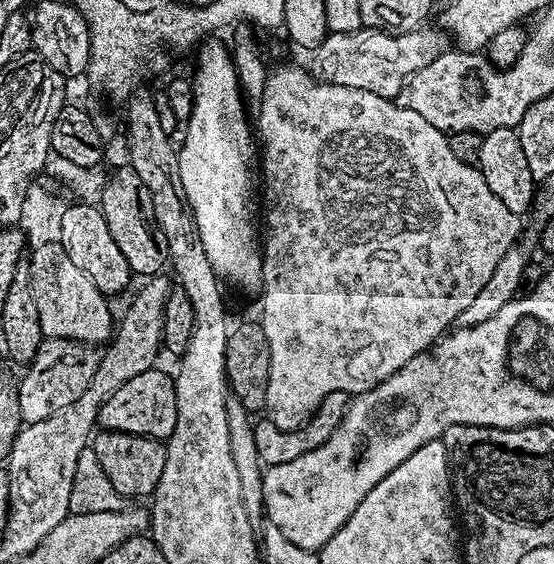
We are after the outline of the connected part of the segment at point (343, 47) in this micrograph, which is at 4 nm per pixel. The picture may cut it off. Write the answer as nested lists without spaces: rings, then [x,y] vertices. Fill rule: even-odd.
[[[364,26],[355,32],[329,32],[325,41],[312,53],[312,75],[326,84],[367,90],[386,98],[398,97],[405,81],[440,55],[443,40],[436,27],[422,26],[411,32],[381,32]],[[397,95],[397,96],[396,96]]]

